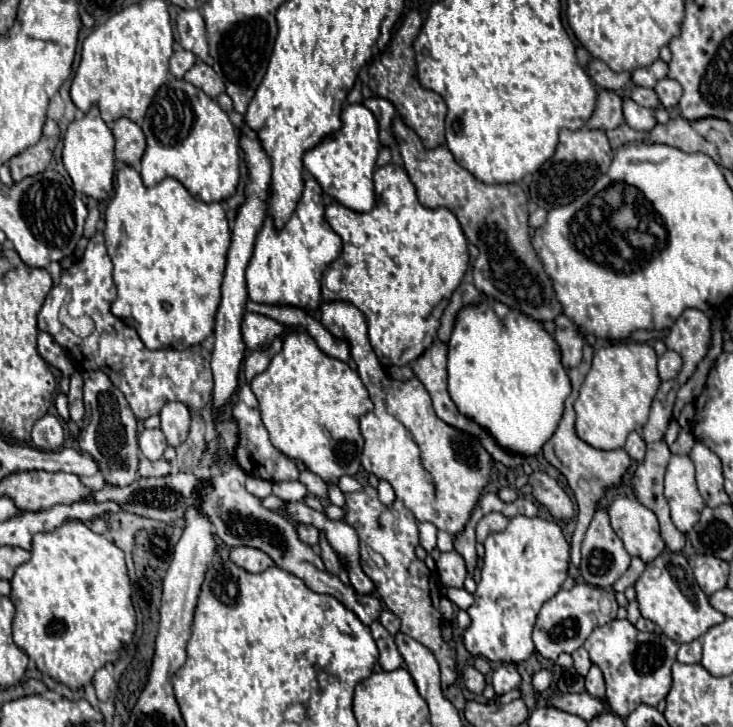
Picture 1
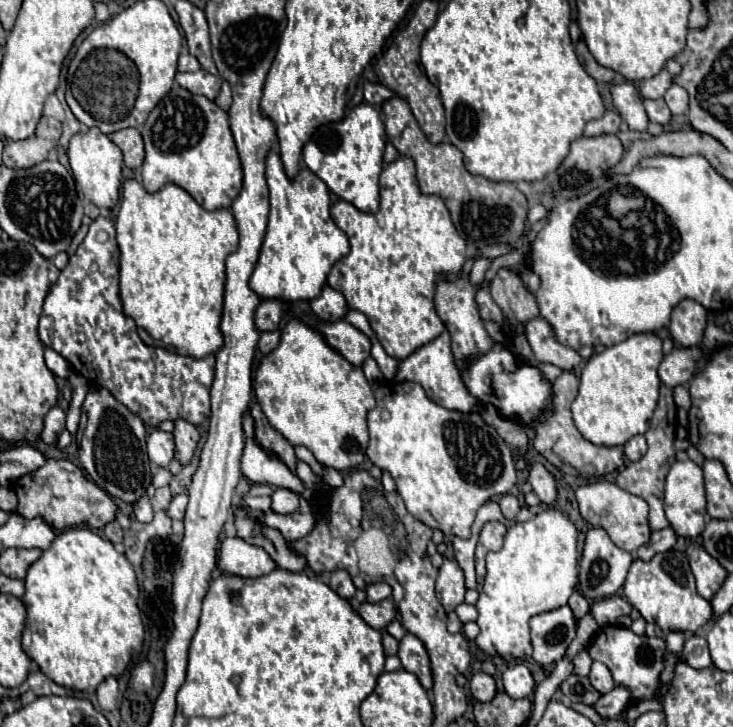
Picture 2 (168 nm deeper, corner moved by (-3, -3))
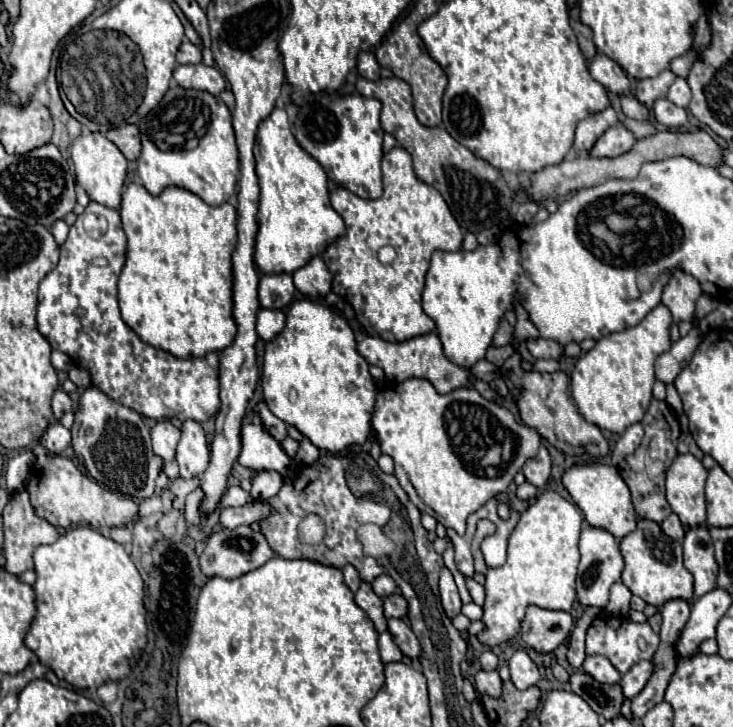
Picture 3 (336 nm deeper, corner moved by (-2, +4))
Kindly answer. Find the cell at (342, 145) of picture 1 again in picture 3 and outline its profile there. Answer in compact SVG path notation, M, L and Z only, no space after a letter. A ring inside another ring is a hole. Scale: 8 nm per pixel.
M317 93L305 97L295 117L297 143L323 165L331 181L363 199L379 199L383 194L383 129L379 125L379 113L381 103L373 97L349 95L331 99L325 93Z

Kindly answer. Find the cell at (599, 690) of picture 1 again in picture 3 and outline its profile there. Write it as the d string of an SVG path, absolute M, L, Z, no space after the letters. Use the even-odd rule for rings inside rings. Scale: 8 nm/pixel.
M591 655L585 659L583 663L585 673L589 673L593 679L601 681L601 683L617 683L621 679L621 673L617 673L617 669L611 665L611 661L603 655Z

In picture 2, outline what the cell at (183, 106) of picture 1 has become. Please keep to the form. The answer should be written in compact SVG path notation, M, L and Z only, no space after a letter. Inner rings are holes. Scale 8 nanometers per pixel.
M174 84L172 90L150 112L142 128L142 138L146 144L142 180L148 192L158 192L164 184L172 182L184 188L202 208L218 210L218 208L230 208L232 200L242 190L242 166L240 166L240 158L238 158L234 138L230 132L228 114L222 108L218 108L212 100L208 100L206 96L196 96L188 92L186 88Z

